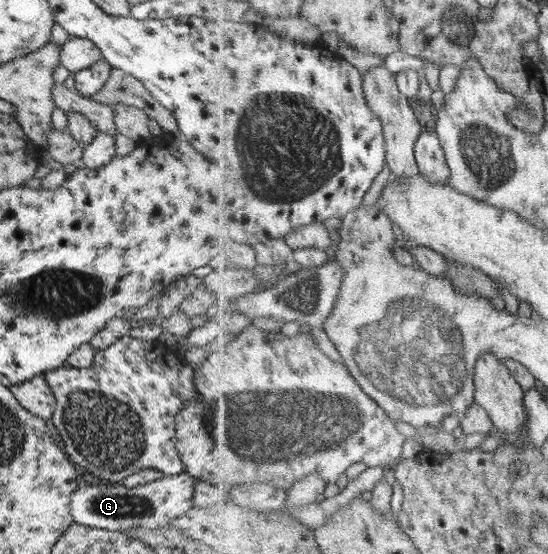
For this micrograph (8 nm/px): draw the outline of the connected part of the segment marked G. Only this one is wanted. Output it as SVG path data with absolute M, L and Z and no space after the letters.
M186 472L163 475L158 480L134 488L126 488L119 483L105 484L81 479L69 496L70 517L75 524L118 532L136 527L168 527L170 520L179 517L191 507L194 481Z

